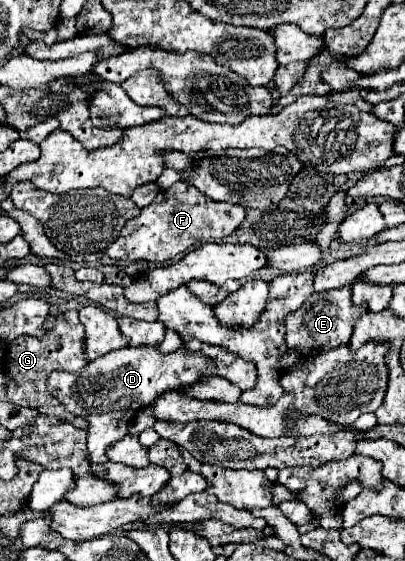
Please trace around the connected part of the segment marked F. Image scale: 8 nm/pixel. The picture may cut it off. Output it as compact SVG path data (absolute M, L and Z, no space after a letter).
M178 181L164 193L160 191L152 205L144 207L138 217L124 225L122 237L106 247L106 255L124 261L164 263L174 259L178 253L188 251L194 243L206 243L234 233L242 221L244 207L212 201L204 197L204 193L200 193L192 183Z

